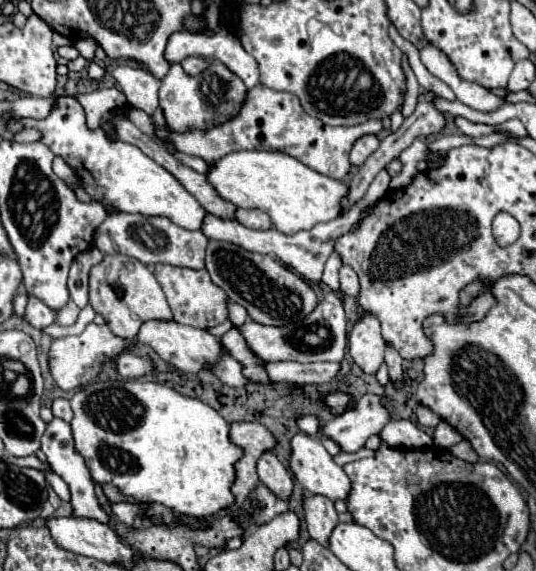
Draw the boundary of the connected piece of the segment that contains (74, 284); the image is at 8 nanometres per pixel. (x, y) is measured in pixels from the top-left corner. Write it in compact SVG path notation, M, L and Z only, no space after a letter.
M89 247L87 251L79 253L71 265L71 273L69 273L69 293L71 299L79 305L85 307L89 303L89 271L95 263L103 261L103 253L97 247Z

